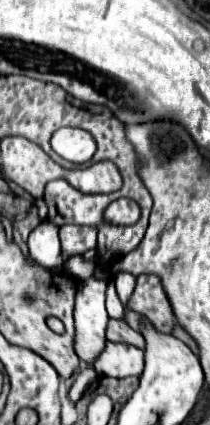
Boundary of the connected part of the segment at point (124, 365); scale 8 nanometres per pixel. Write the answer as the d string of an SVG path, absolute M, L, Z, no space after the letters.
M106 342L106 348L94 362L94 370L100 376L128 378L140 376L144 368L144 352L136 346Z

